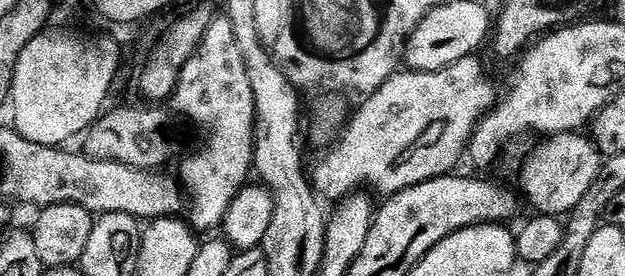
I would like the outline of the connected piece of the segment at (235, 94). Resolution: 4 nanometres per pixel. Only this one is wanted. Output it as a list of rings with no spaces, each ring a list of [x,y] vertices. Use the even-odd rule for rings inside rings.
[[[227,16],[216,18],[207,27],[203,27],[200,44],[196,51],[186,60],[182,72],[176,81],[176,92],[170,99],[176,105],[177,115],[185,114],[192,122],[208,129],[208,143],[193,158],[184,162],[178,173],[183,189],[190,195],[190,206],[193,206],[191,225],[197,231],[208,230],[211,226],[219,227],[223,223],[230,204],[240,193],[244,182],[253,173],[253,134],[256,130],[256,106],[254,92],[247,78],[246,64],[235,40],[232,25]]]

